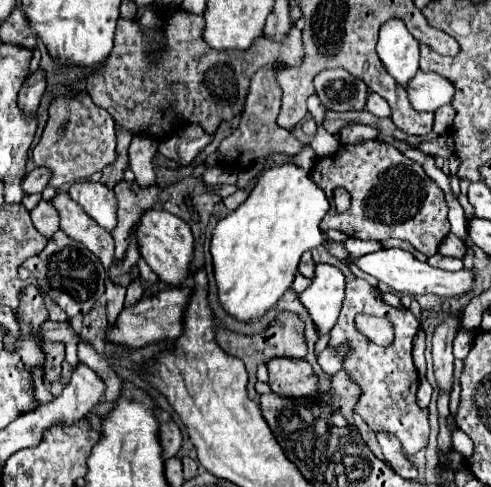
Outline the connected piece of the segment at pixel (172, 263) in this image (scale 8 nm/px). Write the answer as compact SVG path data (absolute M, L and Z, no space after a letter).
M163 208L147 210L137 224L137 238L139 238L139 252L141 252L143 260L151 266L151 270L163 282L167 282L171 286L179 286L181 282L185 282L185 278L189 278L189 266L193 260L195 238L185 220L169 214Z

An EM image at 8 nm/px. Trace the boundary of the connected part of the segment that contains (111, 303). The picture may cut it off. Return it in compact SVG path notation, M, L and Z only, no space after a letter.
M106 282L105 298L106 298L106 315L108 326L116 321L119 313L124 307L126 288L117 286L113 282Z

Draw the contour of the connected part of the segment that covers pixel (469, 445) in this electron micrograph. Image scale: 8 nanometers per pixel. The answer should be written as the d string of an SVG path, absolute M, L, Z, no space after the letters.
M461 430L453 432L453 446L455 446L459 452L463 452L463 456L469 456L469 454L473 452L473 442L471 442Z

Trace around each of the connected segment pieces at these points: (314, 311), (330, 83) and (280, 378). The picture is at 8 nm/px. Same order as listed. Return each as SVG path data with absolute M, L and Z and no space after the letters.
M317 264L311 286L301 292L301 302L309 310L319 334L327 334L339 316L345 292L345 276L333 264Z
M341 68L323 70L315 76L315 92L327 110L363 110L369 90L363 80L357 80Z
M273 358L267 362L269 386L279 396L311 396L319 392L319 378L311 364L299 358Z

